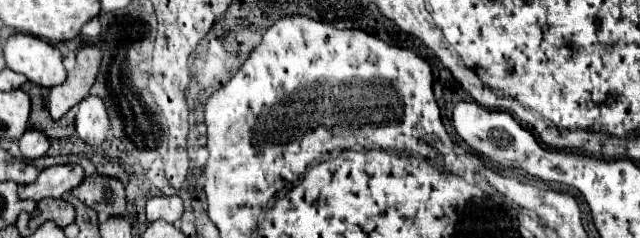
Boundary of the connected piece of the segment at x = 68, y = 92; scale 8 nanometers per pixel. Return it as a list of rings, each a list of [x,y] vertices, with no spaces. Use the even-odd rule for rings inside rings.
[[[82,47],[76,53],[76,67],[68,71],[68,79],[62,85],[56,85],[48,91],[48,111],[52,119],[60,119],[68,109],[76,107],[90,91],[96,69],[100,67],[100,49],[98,47]]]

